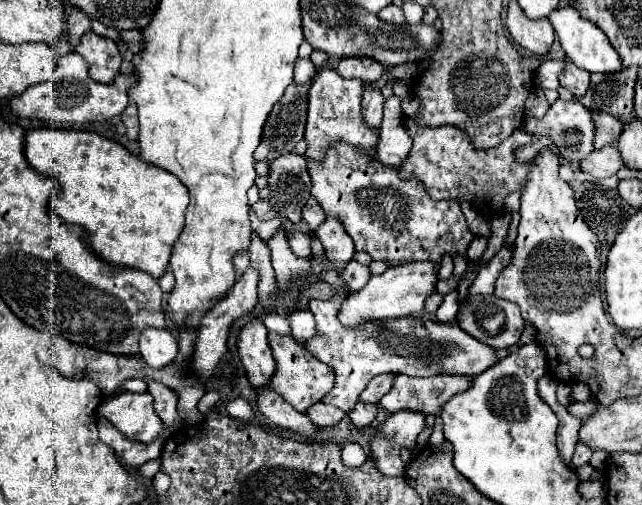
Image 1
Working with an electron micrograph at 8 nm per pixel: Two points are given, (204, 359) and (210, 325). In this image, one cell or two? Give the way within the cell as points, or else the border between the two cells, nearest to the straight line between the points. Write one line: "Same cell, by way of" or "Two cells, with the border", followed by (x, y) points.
Same cell, by way of (206, 338)

